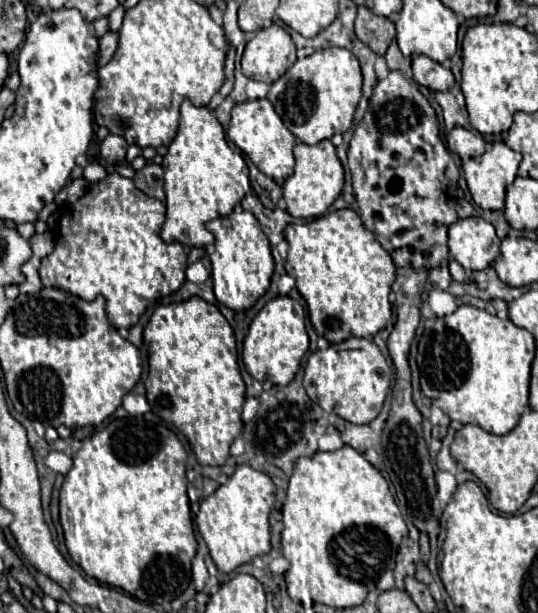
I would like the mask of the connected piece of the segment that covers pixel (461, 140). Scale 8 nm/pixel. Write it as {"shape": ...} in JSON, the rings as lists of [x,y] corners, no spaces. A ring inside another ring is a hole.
{"shape":[[[455,126],[447,134],[447,146],[459,158],[473,158],[473,156],[481,156],[481,152],[485,152],[485,140],[479,134],[473,134],[461,126]]]}

